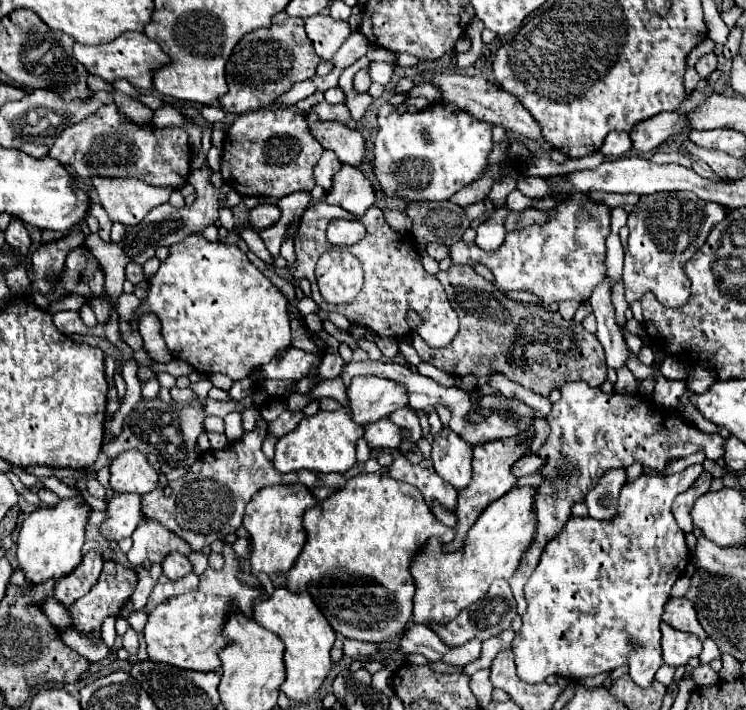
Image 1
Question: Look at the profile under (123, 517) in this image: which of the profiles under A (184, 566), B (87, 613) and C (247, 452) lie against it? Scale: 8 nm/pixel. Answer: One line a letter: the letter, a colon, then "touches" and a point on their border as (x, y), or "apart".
A: apart
B: apart
C: touches (140, 508)

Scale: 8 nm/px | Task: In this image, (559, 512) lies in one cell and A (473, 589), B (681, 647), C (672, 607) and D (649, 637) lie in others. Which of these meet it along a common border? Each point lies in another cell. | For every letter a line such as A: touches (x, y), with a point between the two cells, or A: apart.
A: touches (533, 535)
B: apart
C: apart
D: touches (538, 562)

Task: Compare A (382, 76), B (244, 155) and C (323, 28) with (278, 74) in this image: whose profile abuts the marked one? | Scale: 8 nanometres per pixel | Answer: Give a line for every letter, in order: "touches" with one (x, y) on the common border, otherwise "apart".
A: apart
B: touches (249, 111)
C: touches (310, 40)

